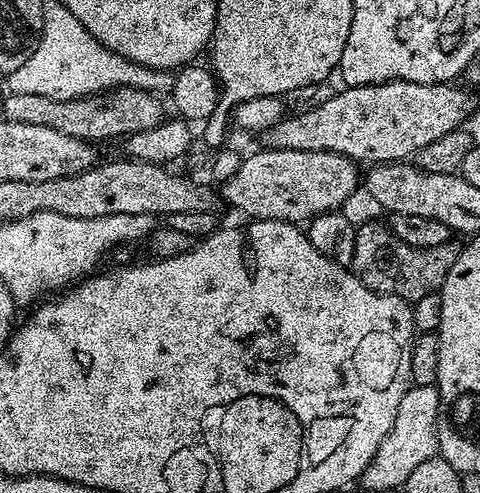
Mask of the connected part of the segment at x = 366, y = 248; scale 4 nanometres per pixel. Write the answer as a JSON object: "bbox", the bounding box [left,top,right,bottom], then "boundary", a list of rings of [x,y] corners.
{"bbox":[349,220,460,302],"boundary":[[[370,220],[367,224],[357,225],[356,250],[352,250],[349,267],[357,280],[368,286],[368,290],[413,302],[441,289],[444,278],[448,278],[448,270],[452,270],[460,251],[456,244],[451,242],[427,248],[408,246],[408,242],[400,242],[400,238],[396,238],[394,231],[387,225],[385,228]]]}

